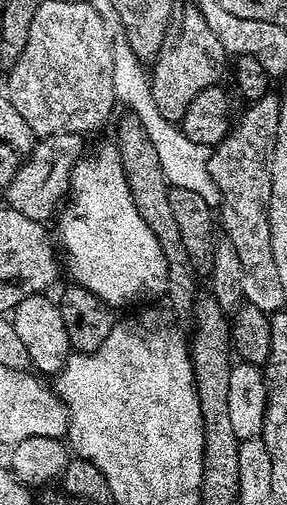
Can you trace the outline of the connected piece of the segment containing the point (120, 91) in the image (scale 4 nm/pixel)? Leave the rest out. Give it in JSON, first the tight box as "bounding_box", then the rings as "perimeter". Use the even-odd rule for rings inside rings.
{"bounding_box":[111,38,209,190],"perimeter":[[[124,38],[114,39],[113,42],[113,65],[111,66],[111,74],[113,75],[113,94],[118,101],[121,100],[126,104],[128,111],[135,117],[139,118],[139,122],[143,126],[143,130],[147,130],[147,138],[151,138],[151,146],[155,146],[155,154],[159,154],[159,166],[163,170],[163,174],[167,178],[167,182],[171,186],[182,187],[184,189],[193,190],[197,188],[197,184],[201,184],[201,180],[209,175],[208,166],[201,168],[201,152],[197,152],[197,144],[191,142],[191,138],[183,135],[180,127],[174,121],[163,118],[163,114],[159,114],[159,106],[155,106],[155,98],[151,94],[150,71],[146,68],[143,61],[136,56],[135,51],[131,50],[131,46]]]}

